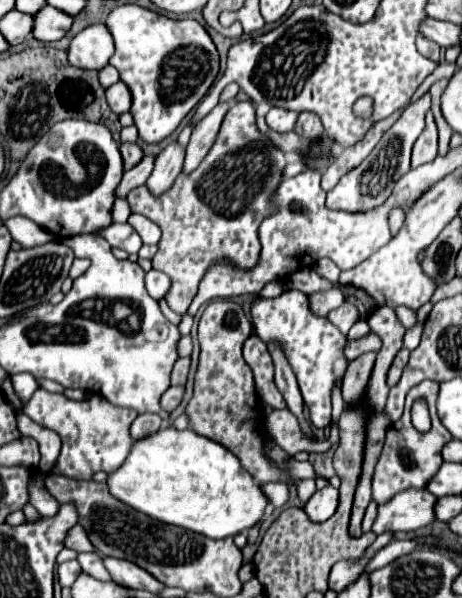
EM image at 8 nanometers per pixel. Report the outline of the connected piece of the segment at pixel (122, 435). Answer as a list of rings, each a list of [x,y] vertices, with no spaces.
[[[39,388],[23,410],[33,422],[57,432],[61,436],[61,454],[49,474],[61,474],[75,480],[91,480],[95,472],[113,472],[129,456],[133,440],[129,426],[137,416],[133,410],[111,406],[103,396],[95,394],[87,400],[75,402],[65,394],[51,394]]]

